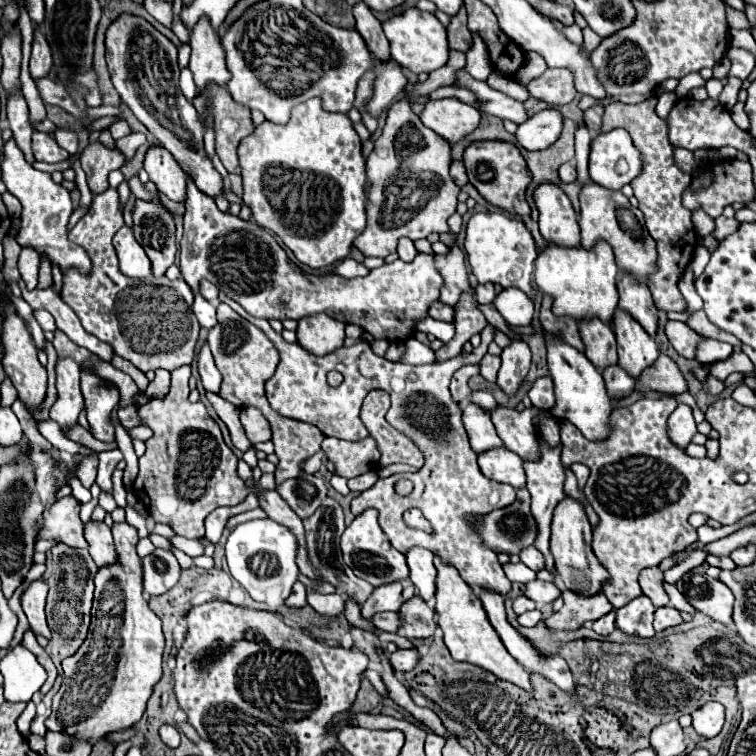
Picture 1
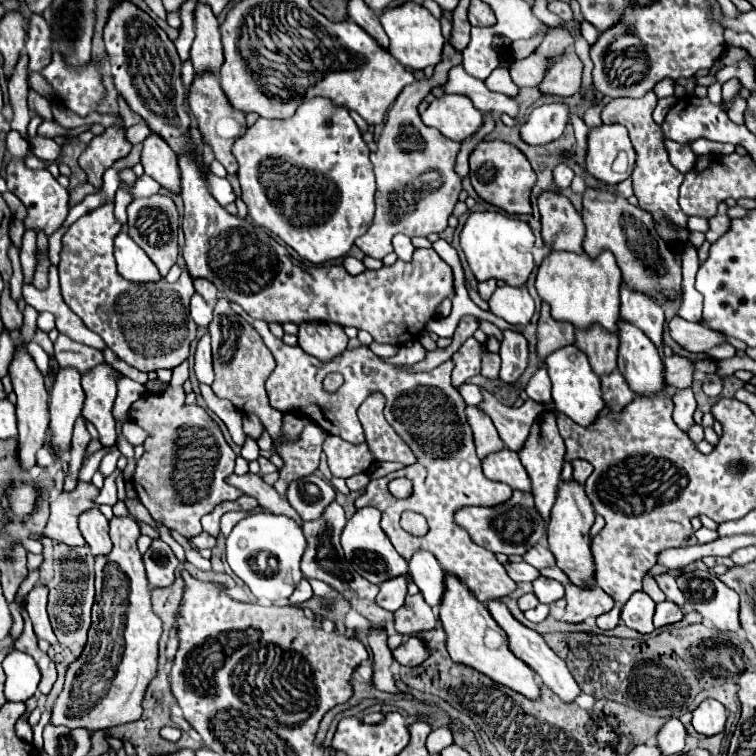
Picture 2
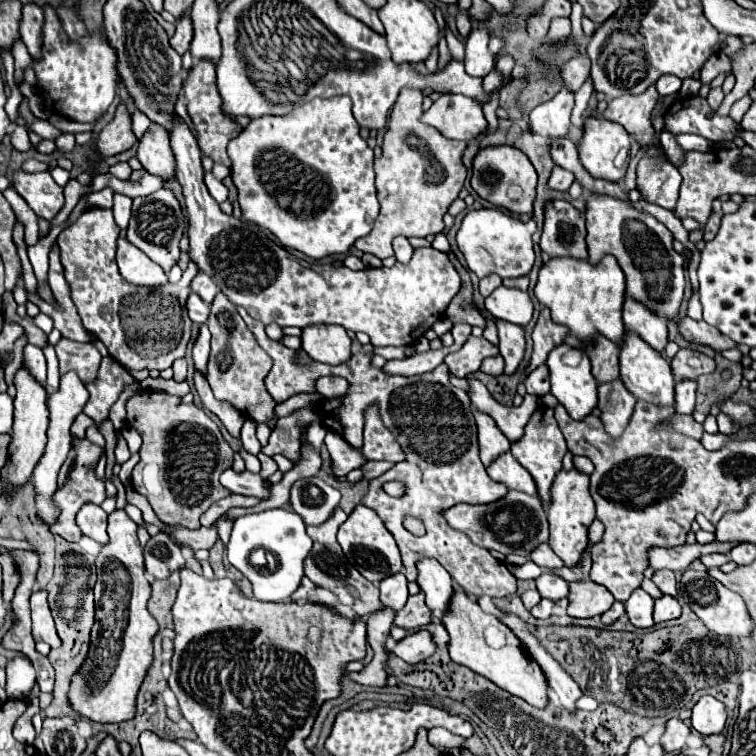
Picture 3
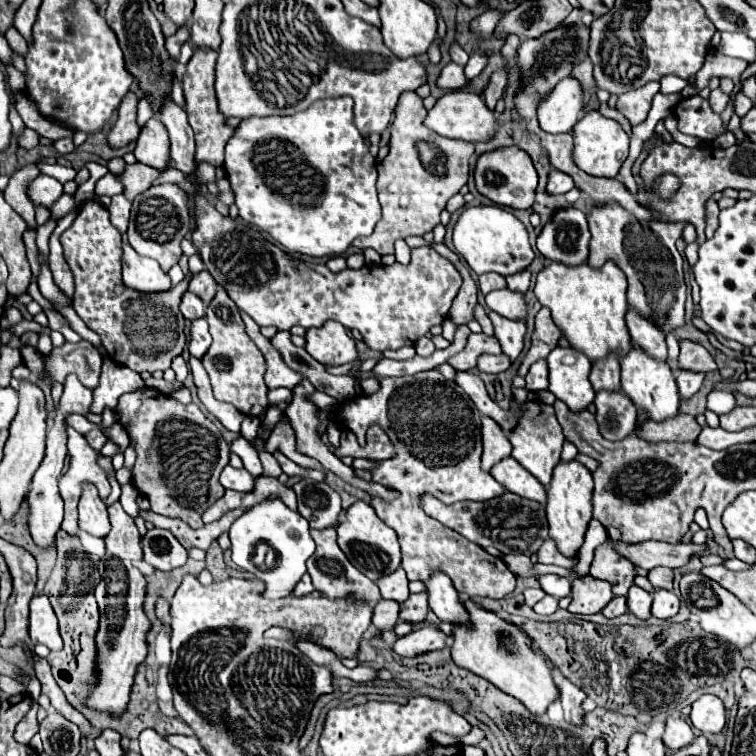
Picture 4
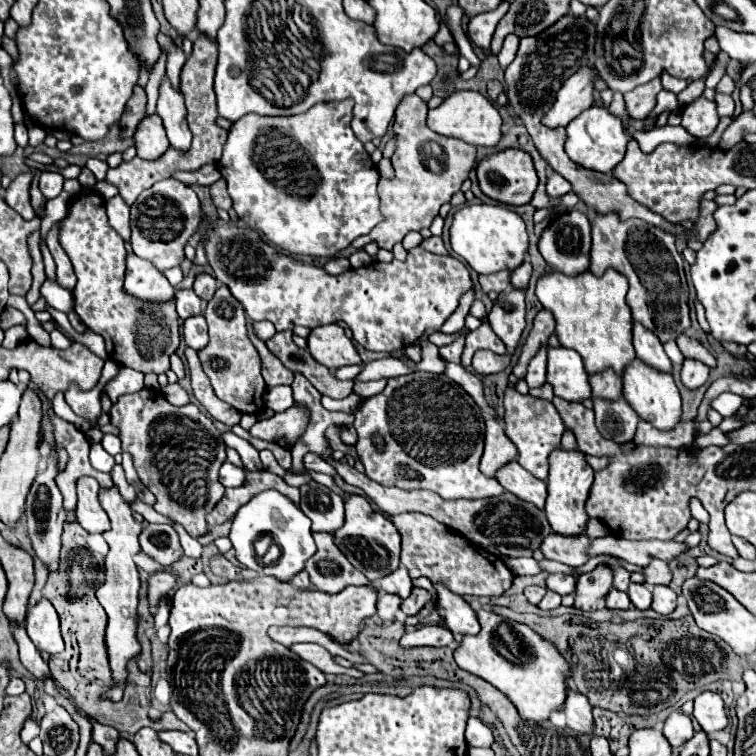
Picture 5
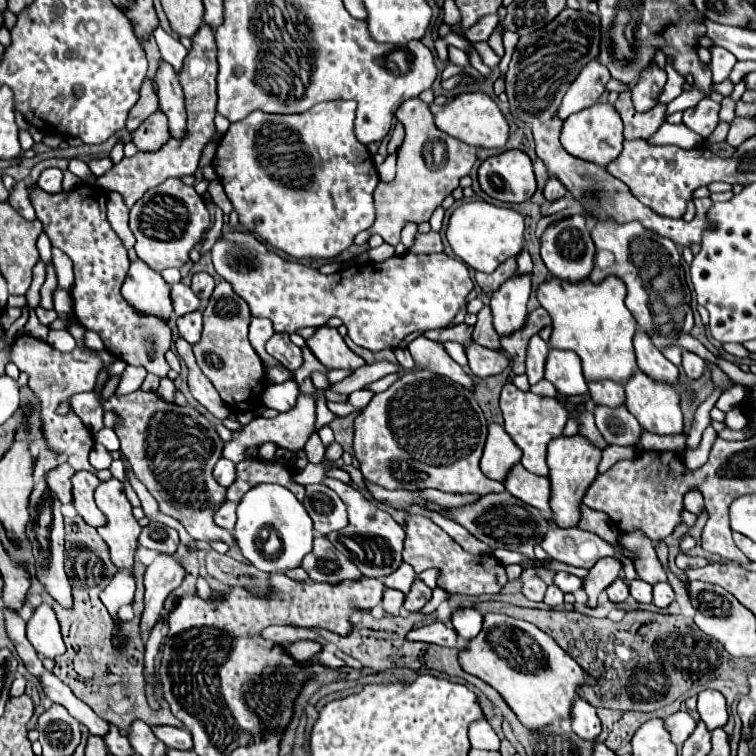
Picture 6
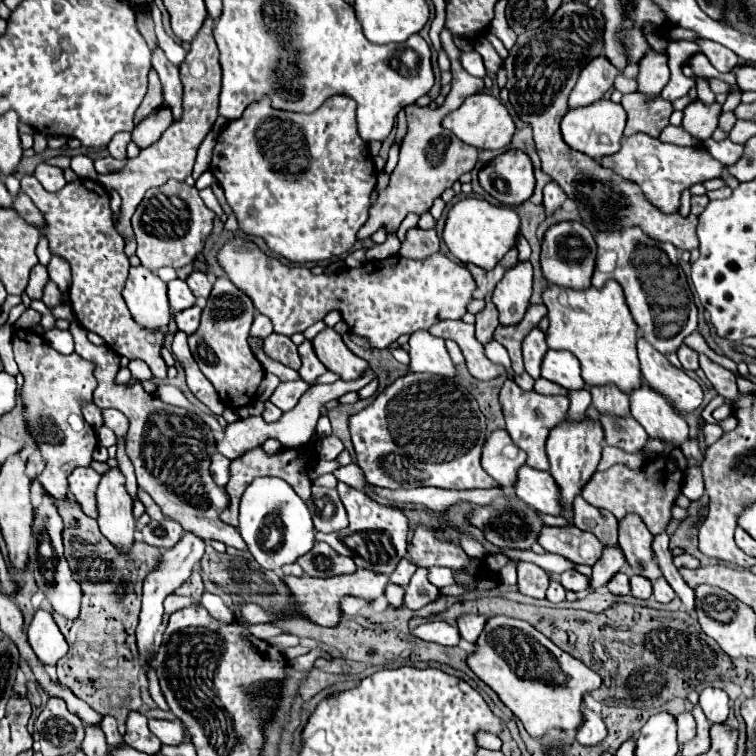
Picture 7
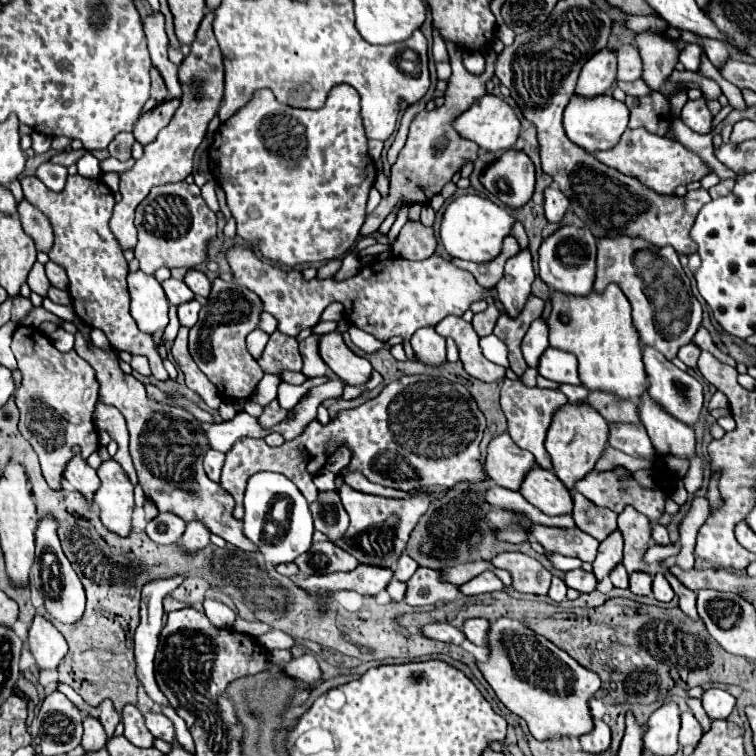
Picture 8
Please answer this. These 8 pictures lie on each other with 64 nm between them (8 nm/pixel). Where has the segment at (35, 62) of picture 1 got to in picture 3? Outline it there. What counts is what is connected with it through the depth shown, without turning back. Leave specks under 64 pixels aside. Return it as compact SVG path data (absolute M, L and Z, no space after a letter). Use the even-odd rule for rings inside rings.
M26 4L24 8L24 18L20 22L20 32L22 32L22 42L26 44L30 56L34 60L42 58L42 26L44 26L44 14L42 8L36 4Z

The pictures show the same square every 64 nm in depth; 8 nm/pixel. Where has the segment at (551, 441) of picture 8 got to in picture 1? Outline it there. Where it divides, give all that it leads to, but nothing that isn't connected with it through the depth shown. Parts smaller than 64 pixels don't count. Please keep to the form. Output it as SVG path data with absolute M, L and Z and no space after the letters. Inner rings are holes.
M566 498L564 502L560 502L560 506L556 506L556 514L552 520L550 552L556 560L556 572L562 578L564 586L580 596L594 596L602 592L602 586L610 580L608 570L592 552L592 526L584 514L584 508L572 498Z

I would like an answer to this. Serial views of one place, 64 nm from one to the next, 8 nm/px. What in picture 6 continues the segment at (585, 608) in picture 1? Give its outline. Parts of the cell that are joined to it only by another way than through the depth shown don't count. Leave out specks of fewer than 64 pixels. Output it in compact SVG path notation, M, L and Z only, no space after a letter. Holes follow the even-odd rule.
M600 558L588 570L588 576L582 580L582 590L588 594L586 606L590 606L590 608L596 606L598 594L604 592L620 576L620 570L622 570L622 566L614 558Z

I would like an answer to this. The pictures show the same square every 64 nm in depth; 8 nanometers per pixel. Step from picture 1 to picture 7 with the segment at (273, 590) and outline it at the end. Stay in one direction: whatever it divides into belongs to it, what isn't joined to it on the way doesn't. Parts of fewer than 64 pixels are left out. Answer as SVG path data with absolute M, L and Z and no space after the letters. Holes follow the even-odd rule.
M256 478L256 482L252 482L246 488L246 492L242 494L242 500L240 500L240 524L238 524L238 532L240 532L242 540L246 542L248 552L252 554L252 558L264 570L274 570L274 572L280 570L284 564L294 564L300 556L310 552L312 546L314 546L312 514L306 508L304 500L292 490L292 486L288 486L280 478ZM268 520L274 520L274 526L282 534L280 544L272 552L262 550L262 546L258 542L260 540L260 532L264 530Z

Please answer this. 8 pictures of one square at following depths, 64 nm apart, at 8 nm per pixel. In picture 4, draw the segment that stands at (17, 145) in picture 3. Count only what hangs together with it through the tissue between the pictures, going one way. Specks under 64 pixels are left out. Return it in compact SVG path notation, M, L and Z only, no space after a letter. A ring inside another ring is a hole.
M24 128L22 134L17 140L19 147L32 149L39 144L40 136L30 128Z

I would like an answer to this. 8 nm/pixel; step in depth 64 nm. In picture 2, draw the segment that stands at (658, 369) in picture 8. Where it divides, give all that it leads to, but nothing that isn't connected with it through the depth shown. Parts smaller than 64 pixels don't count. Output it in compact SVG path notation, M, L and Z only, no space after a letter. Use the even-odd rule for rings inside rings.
M624 282L620 288L620 316L638 326L658 348L662 348L662 330L664 330L664 312L660 304L638 290L630 290Z

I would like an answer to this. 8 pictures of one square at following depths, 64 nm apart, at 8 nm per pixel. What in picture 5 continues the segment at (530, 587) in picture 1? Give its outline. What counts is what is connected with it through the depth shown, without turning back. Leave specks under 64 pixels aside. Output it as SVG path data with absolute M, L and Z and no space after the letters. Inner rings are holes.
M548 574L546 588L554 590L560 596L566 596L566 594L572 594L572 590L576 588L576 580L568 574Z

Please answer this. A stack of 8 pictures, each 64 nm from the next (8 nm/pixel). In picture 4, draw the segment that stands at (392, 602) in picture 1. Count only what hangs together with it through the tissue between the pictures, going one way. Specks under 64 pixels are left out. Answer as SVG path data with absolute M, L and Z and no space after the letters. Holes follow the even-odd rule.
M398 568L396 572L380 578L378 580L378 588L380 588L380 594L382 594L384 600L394 600L398 604L402 604L410 596L408 578L406 578L402 568Z

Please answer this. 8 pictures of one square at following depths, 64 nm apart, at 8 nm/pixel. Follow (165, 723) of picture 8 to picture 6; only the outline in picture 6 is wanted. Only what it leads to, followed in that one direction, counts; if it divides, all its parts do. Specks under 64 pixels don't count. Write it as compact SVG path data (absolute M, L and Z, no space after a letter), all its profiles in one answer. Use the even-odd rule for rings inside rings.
M158 726L152 728L158 740L162 740L168 748L178 748L178 750L192 750L192 734L186 728L174 728L174 726Z

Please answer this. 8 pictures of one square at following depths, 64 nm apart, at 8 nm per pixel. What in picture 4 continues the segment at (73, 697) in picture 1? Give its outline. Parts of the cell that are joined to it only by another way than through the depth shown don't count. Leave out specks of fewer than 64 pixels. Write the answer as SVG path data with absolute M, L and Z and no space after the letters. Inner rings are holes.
M120 502L112 504L108 508L108 514L110 514L112 528L110 528L110 534L106 536L106 556L98 564L98 572L102 580L94 588L98 608L100 608L100 626L96 632L96 678L98 680L82 704L96 712L108 712L108 714L120 716L128 708L136 670L148 656L146 634L150 632L152 622L142 610L144 596L146 596L146 578L136 568L136 564L142 560L138 528L134 520L122 510Z

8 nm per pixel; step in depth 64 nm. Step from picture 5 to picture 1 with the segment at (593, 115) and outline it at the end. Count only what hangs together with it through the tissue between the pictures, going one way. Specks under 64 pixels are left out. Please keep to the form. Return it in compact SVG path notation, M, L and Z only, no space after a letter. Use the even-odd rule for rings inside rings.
M626 130L600 134L590 146L590 178L608 190L620 190L642 172L642 156Z

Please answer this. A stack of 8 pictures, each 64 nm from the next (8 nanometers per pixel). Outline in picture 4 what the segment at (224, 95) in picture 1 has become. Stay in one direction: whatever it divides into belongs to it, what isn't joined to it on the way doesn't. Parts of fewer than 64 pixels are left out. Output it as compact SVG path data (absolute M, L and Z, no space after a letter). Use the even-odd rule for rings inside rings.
M196 50L186 66L186 74L182 78L184 98L186 98L186 114L192 130L196 132L196 160L210 162L212 166L224 164L224 146L234 134L234 128L226 124L224 114L218 110L216 92L214 92L214 66L218 54L214 50Z

